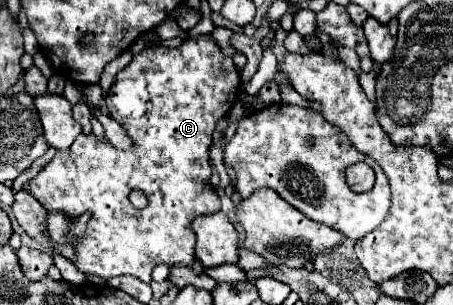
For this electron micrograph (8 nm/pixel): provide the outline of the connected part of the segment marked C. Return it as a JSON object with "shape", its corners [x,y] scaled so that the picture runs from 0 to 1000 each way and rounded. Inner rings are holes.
{"shape":[[[442,115],[442,121],[428,121],[428,128],[411,128],[402,134],[393,154],[375,161],[375,154],[327,154],[318,161],[313,174],[305,174],[283,220],[274,220],[269,233],[260,233],[247,285],[238,292],[234,305],[234,351],[238,351],[238,377],[265,403],[274,423],[278,423],[278,443],[287,449],[287,462],[296,469],[296,489],[287,495],[265,495],[265,489],[252,489],[234,449],[216,456],[212,443],[185,443],[177,436],[168,449],[168,462],[159,469],[155,489],[146,495],[124,495],[119,521],[71,587],[53,607],[53,626],[62,626],[75,652],[84,652],[106,692],[128,692],[137,698],[146,718],[168,718],[177,698],[172,692],[203,692],[203,718],[194,725],[190,738],[190,770],[177,797],[163,797],[163,823],[168,823],[168,843],[163,843],[163,869],[172,889],[190,895],[190,902],[216,902],[225,915],[243,915],[243,908],[256,908],[256,902],[296,902],[305,908],[309,921],[318,928],[331,928],[336,921],[336,882],[353,862],[362,869],[424,869],[428,862],[428,797],[433,797],[433,777],[419,751],[419,731],[437,711],[437,705],[459,705],[459,698],[477,698],[486,685],[486,646],[481,633],[472,626],[472,613],[464,607],[464,580],[468,580],[468,548],[464,548],[464,515],[459,515],[459,495],[464,495],[464,469],[468,469],[468,436],[477,423],[477,403],[503,377],[517,325],[521,325],[521,305],[530,292],[530,239],[521,226],[521,213],[512,220],[512,187],[494,187],[486,154],[477,148],[477,134],[464,121],[464,115]],[[291,620],[309,620],[322,652],[327,652],[327,672],[318,685],[300,685],[287,652],[283,652],[283,633]]]}

